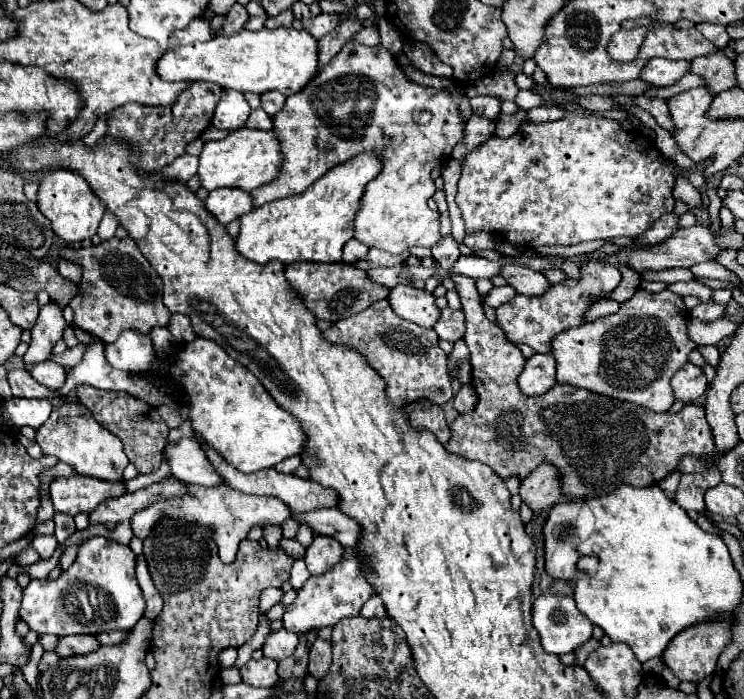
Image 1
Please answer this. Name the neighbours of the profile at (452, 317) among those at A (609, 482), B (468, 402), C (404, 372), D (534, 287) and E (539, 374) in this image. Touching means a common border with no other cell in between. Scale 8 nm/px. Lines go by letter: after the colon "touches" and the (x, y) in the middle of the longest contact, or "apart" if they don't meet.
A: touches (465, 323)
B: apart
C: touches (435, 332)
D: apart
E: apart

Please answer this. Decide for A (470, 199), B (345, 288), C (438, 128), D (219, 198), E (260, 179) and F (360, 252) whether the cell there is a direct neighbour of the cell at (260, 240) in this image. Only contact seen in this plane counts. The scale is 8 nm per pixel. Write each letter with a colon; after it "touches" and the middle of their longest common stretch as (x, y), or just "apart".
A: apart
B: touches (313, 262)
C: touches (330, 169)
D: touches (247, 212)
E: apart
F: touches (343, 247)

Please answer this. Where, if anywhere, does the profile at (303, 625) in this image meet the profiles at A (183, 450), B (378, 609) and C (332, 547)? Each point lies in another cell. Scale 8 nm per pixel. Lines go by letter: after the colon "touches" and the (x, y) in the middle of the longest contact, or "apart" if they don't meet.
A: apart
B: touches (364, 603)
C: touches (329, 568)

